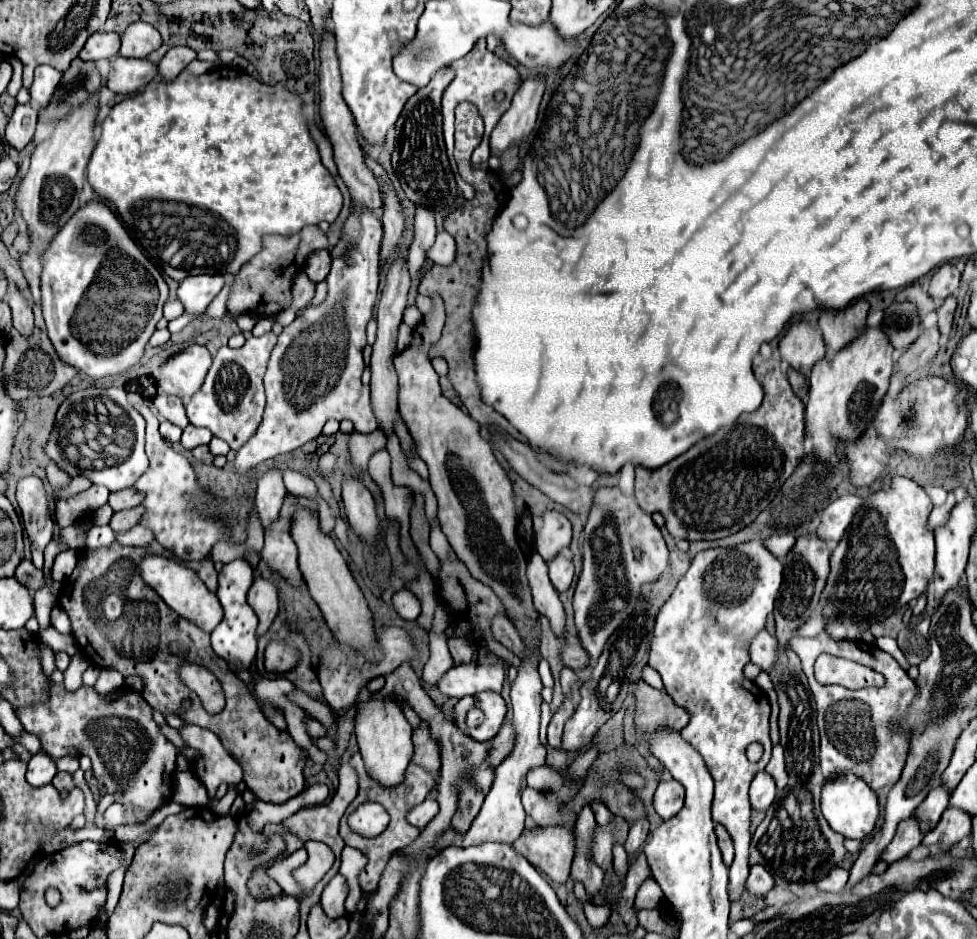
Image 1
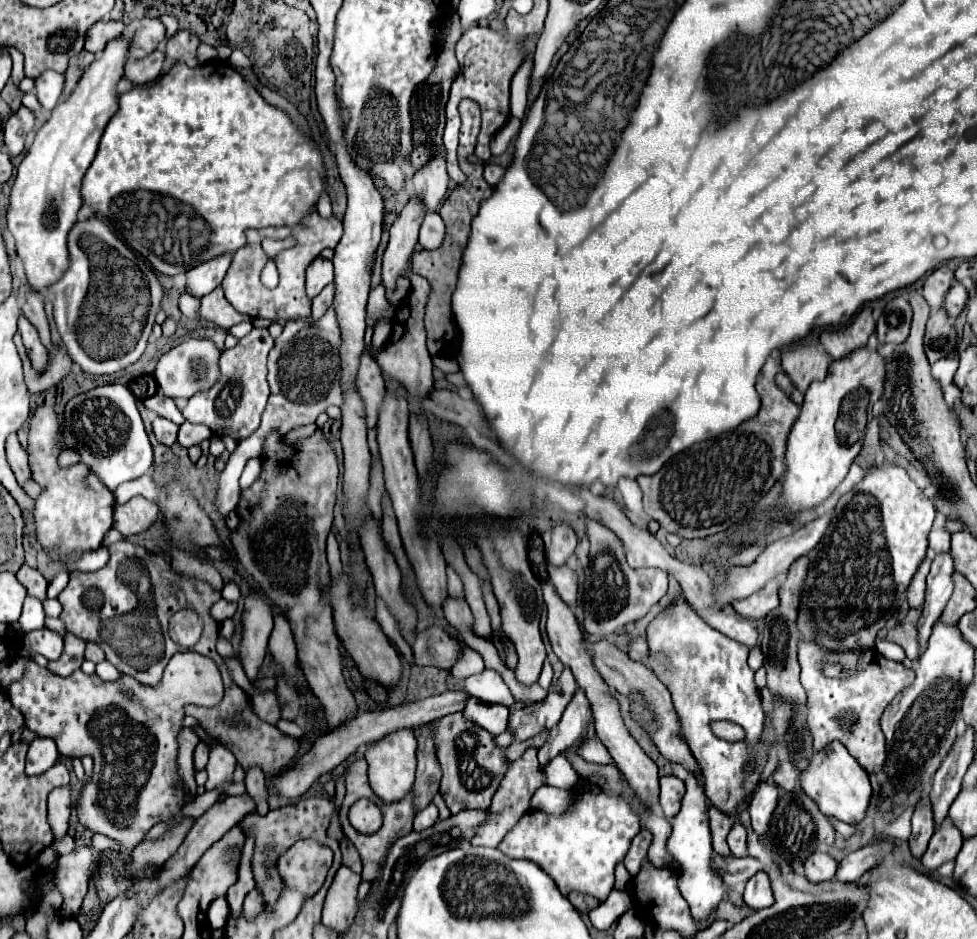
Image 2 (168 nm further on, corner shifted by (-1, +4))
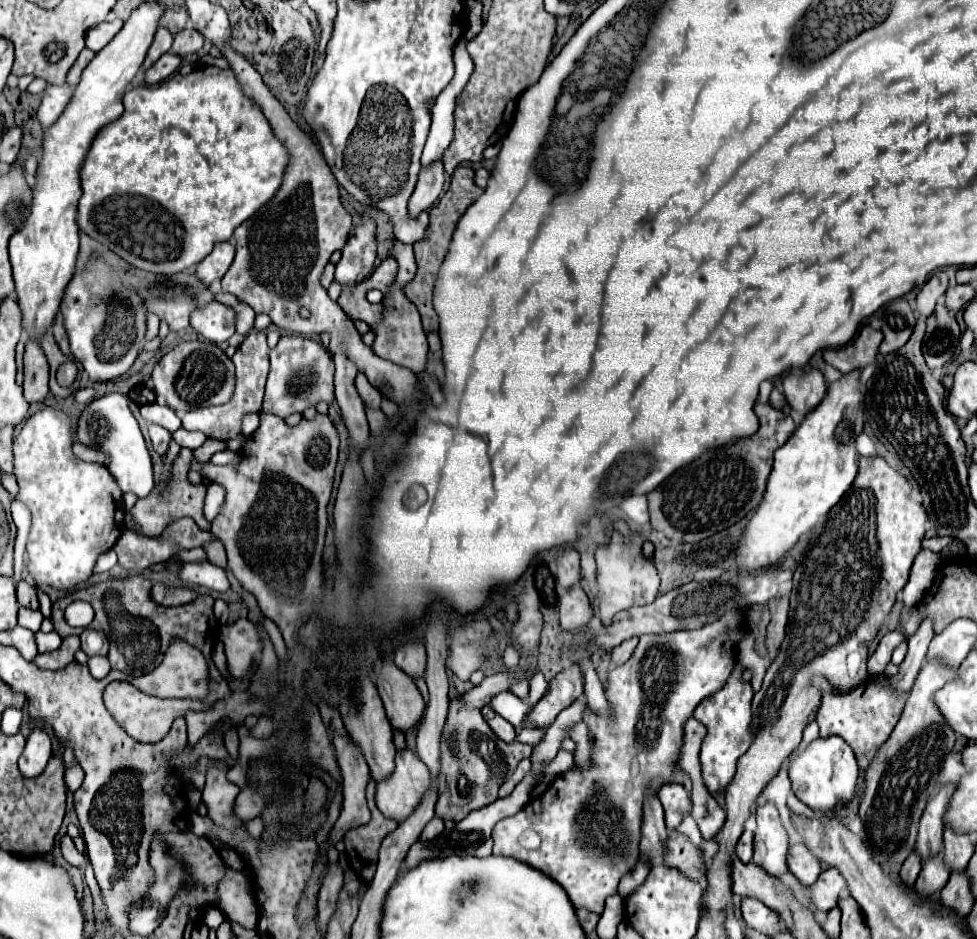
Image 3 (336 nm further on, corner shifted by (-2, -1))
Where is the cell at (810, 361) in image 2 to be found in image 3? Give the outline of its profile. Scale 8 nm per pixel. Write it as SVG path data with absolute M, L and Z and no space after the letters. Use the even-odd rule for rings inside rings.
M797 369L783 379L783 393L791 409L801 417L825 397L825 389L827 385L819 369Z

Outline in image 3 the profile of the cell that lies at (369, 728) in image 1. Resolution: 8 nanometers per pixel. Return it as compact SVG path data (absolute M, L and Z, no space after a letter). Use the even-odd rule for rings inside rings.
M403 749L397 753L395 771L377 785L375 793L377 807L385 817L403 821L413 813L427 785L429 785L427 765L419 761L415 751Z

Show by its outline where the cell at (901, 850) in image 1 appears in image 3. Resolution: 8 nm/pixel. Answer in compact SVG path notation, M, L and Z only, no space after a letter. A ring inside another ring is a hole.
M835 867L825 869L819 875L819 881L815 881L815 885L811 887L811 903L817 911L829 911L837 907L837 899L845 889L847 881L843 879L843 875Z

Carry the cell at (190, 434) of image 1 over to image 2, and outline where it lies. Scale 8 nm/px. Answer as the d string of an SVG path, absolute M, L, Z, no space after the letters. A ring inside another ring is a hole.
M184 422L178 430L178 444L184 446L184 448L190 448L194 444L200 444L202 440L208 440L212 436L212 430L206 428L206 426L200 426L200 424L190 424L190 422Z

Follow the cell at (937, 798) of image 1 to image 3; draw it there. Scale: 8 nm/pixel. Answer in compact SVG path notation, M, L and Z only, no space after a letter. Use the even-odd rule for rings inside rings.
M911 851L911 855L905 859L905 863L901 867L901 879L907 881L909 885L913 885L919 871L921 871L921 857L917 851Z

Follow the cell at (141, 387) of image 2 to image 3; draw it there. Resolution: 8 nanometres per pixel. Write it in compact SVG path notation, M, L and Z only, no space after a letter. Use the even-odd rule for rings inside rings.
M142 384L137 385L137 387L133 387L129 392L128 397L140 406L153 403L155 401L153 389L149 389L149 387Z

